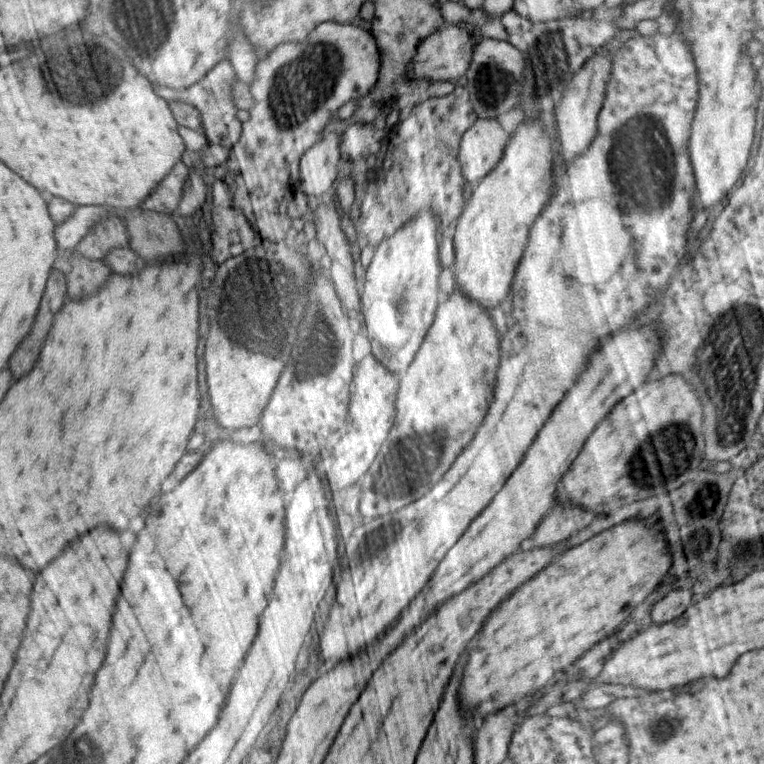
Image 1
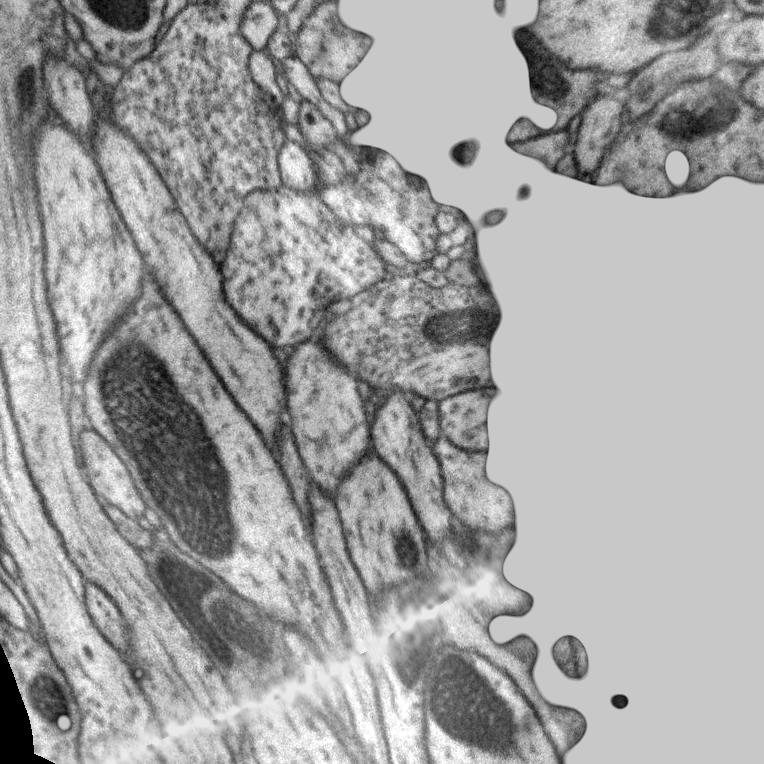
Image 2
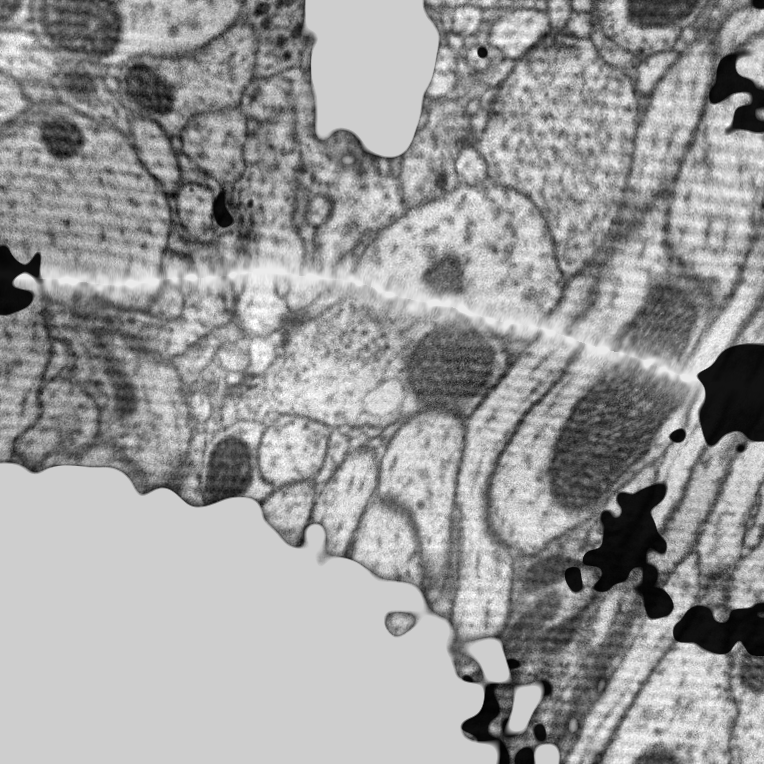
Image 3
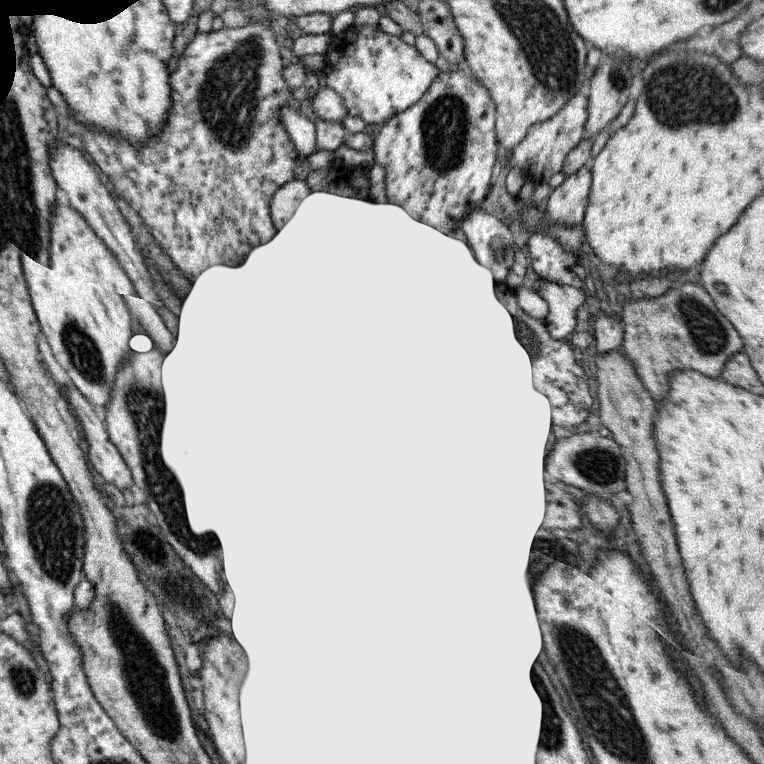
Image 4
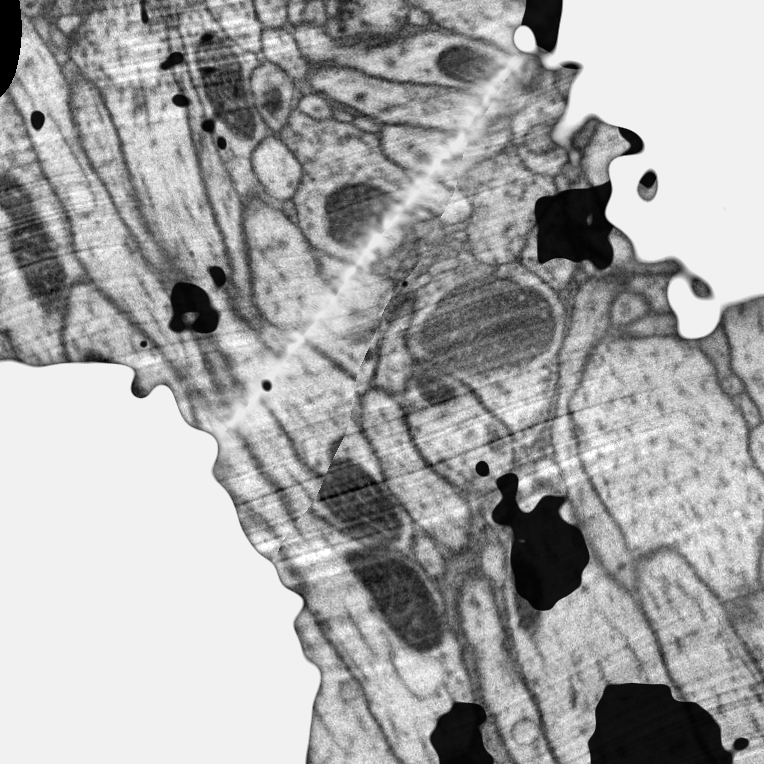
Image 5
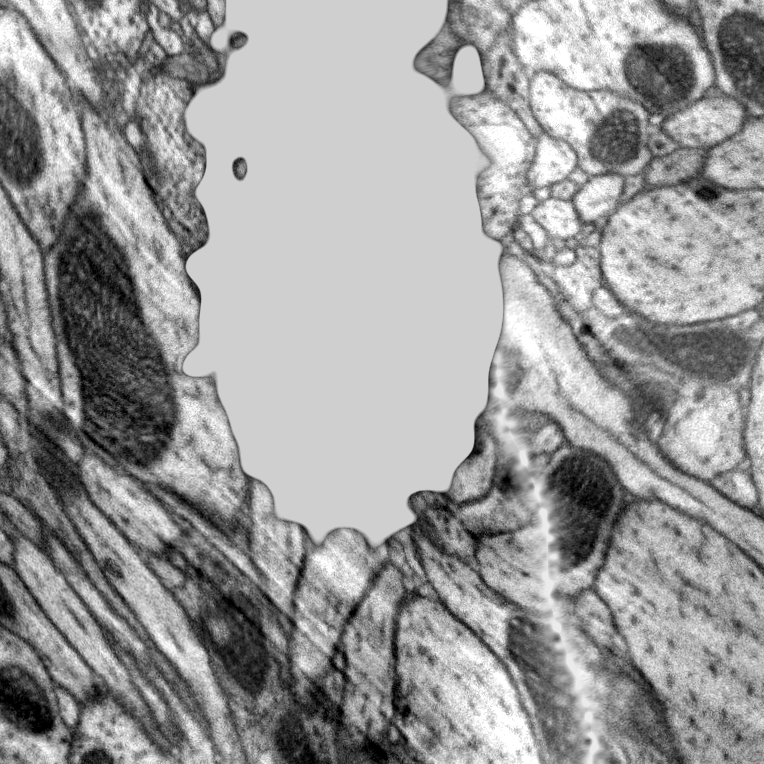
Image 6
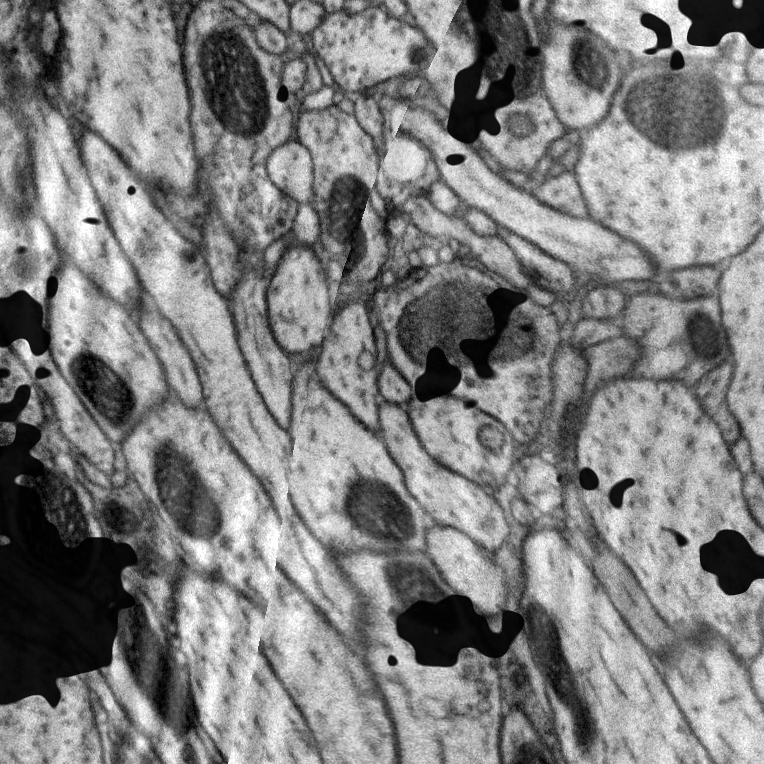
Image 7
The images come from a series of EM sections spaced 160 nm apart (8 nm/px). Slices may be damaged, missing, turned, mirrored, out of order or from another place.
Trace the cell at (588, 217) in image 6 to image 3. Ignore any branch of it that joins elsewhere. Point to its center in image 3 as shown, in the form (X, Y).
(155, 148)

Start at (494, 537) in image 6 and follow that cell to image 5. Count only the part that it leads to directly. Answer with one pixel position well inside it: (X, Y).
(434, 507)

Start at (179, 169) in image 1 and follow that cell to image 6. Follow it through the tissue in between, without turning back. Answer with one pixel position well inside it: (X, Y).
(554, 215)

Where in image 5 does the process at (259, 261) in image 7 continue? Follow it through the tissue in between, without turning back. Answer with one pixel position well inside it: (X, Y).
(225, 204)

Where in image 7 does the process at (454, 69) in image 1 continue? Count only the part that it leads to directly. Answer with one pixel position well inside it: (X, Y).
(579, 242)

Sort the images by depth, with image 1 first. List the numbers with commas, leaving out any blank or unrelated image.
1, 5, 7, 4, 2, 3, 6

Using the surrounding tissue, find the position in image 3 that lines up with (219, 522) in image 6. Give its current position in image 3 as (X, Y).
(530, 520)

